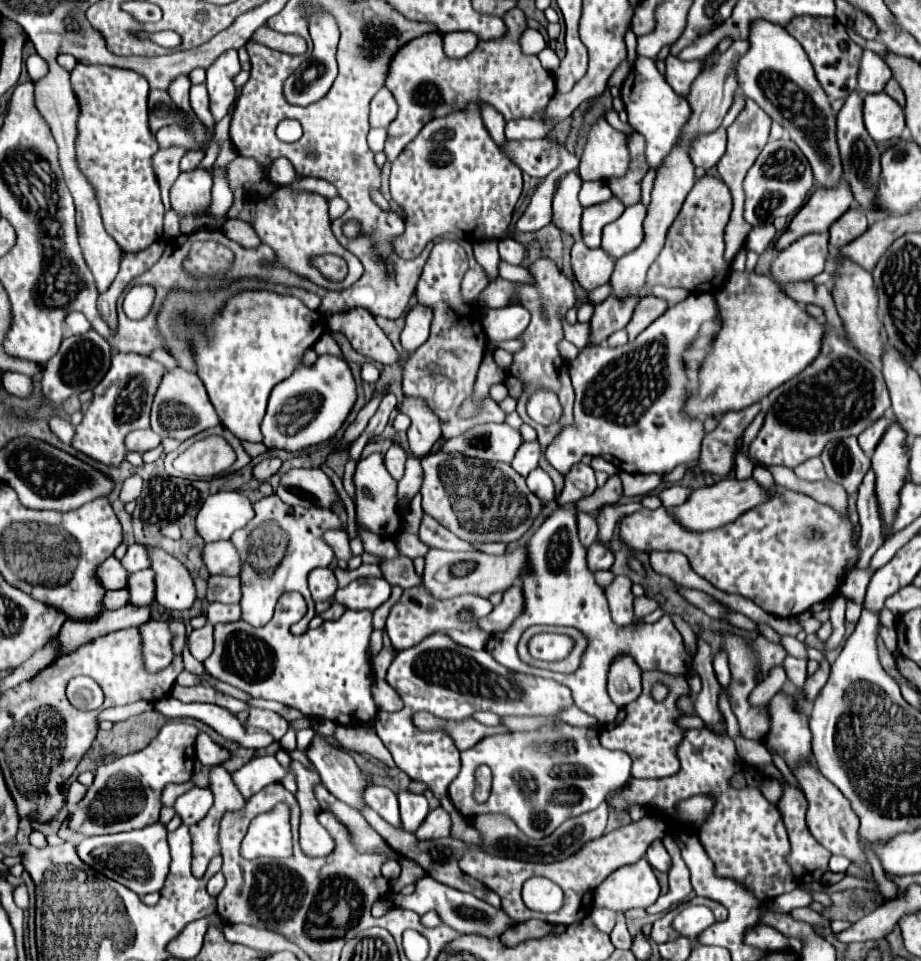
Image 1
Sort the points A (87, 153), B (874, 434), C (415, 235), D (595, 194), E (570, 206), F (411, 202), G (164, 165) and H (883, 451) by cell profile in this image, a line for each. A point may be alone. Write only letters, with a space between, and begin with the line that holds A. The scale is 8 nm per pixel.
A
B
C F
D
E
G
H

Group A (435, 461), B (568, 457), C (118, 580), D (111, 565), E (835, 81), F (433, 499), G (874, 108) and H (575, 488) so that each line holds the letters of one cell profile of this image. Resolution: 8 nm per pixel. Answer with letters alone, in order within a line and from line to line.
A F
B
C D
E
G
H

